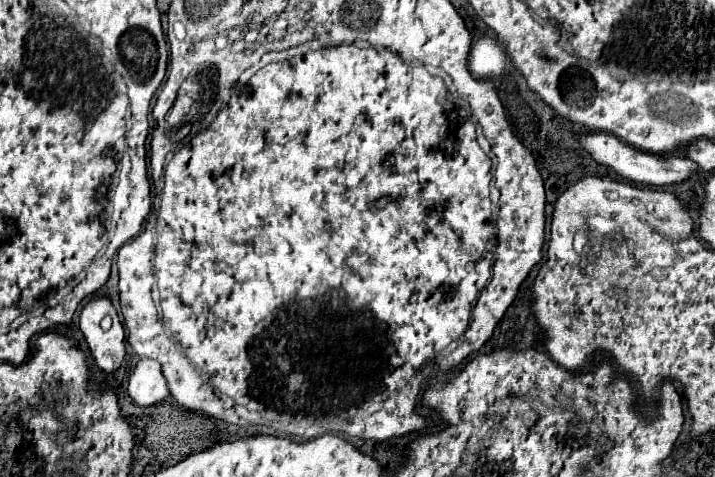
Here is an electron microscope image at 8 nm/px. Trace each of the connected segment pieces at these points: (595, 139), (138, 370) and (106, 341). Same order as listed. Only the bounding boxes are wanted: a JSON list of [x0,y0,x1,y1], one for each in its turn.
[[580,133,698,187],[128,359,170,407],[80,297,126,373]]

